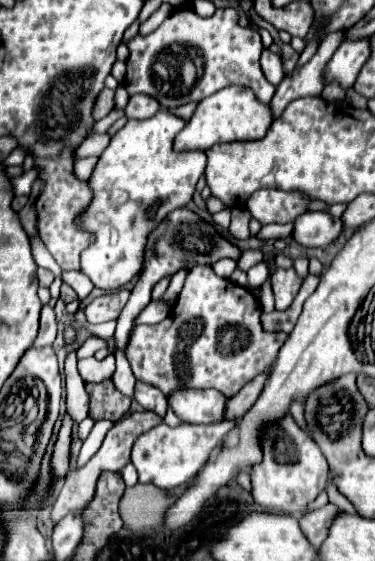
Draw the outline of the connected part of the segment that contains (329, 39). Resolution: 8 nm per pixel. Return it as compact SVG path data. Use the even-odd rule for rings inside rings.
M344 32L326 36L326 40L320 42L320 46L318 46L316 56L306 66L292 70L292 74L282 80L282 84L276 88L274 98L268 104L274 118L278 118L292 100L298 100L302 96L318 96L322 92L324 84L320 84L320 76L322 76L324 64L330 60L332 52L340 46L342 36L344 36Z

